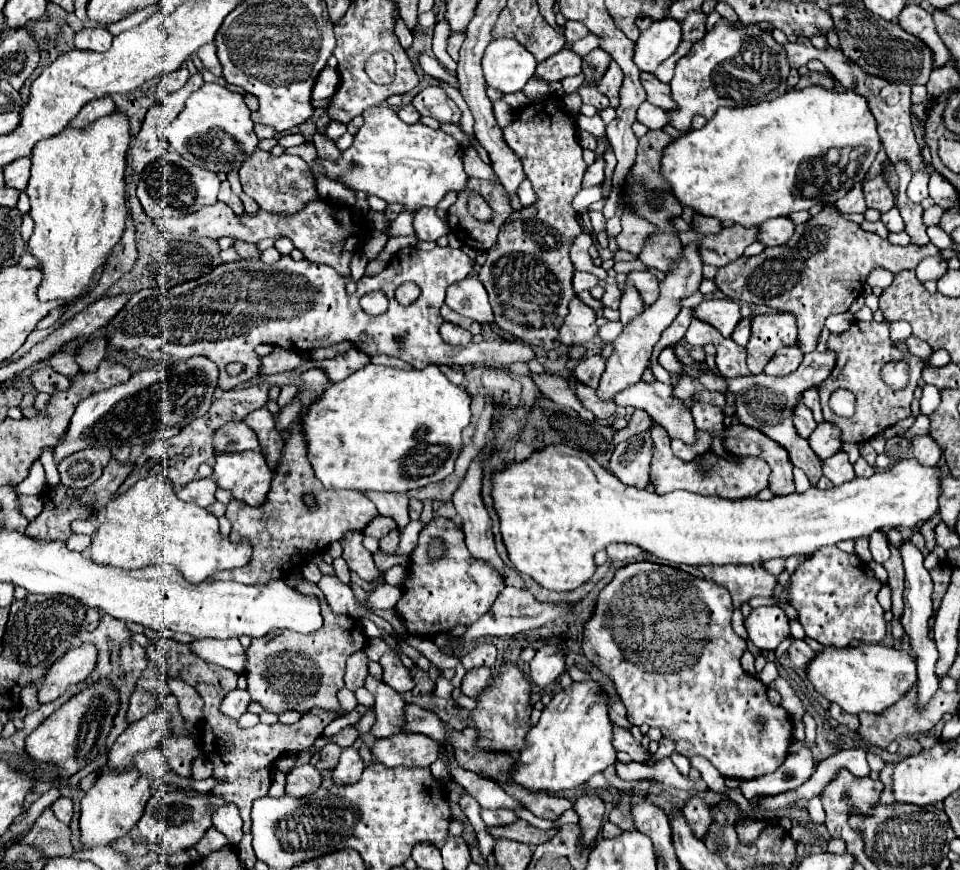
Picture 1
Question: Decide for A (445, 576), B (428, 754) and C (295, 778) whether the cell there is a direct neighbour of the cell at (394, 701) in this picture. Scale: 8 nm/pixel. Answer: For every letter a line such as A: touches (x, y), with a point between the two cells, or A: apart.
A: apart
B: touches (390, 735)
C: apart

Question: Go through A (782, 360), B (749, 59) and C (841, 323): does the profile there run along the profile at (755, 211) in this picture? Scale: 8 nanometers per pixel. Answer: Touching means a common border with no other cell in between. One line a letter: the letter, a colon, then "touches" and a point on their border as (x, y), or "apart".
A: apart
B: touches (746, 105)
C: apart

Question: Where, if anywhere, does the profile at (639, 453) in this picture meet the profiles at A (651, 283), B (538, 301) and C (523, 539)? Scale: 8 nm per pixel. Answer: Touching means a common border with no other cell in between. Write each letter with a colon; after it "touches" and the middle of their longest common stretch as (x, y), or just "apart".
A: apart
B: apart
C: touches (624, 482)

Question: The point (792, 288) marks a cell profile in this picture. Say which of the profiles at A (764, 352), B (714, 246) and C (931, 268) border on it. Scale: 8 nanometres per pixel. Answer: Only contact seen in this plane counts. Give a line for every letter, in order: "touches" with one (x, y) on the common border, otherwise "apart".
A: touches (796, 323)
B: touches (731, 261)
C: touches (923, 258)

